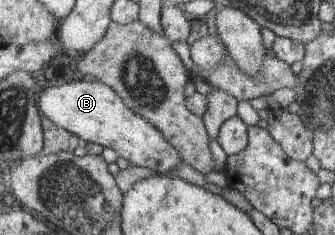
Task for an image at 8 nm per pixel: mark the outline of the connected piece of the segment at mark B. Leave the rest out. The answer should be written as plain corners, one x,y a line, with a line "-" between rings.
81,79
47,88
41,94
39,107
44,118
78,135
82,142
111,147
119,156
137,167
146,167
168,175
182,162
187,163
181,152
152,121
142,113
131,110
114,88
105,82

